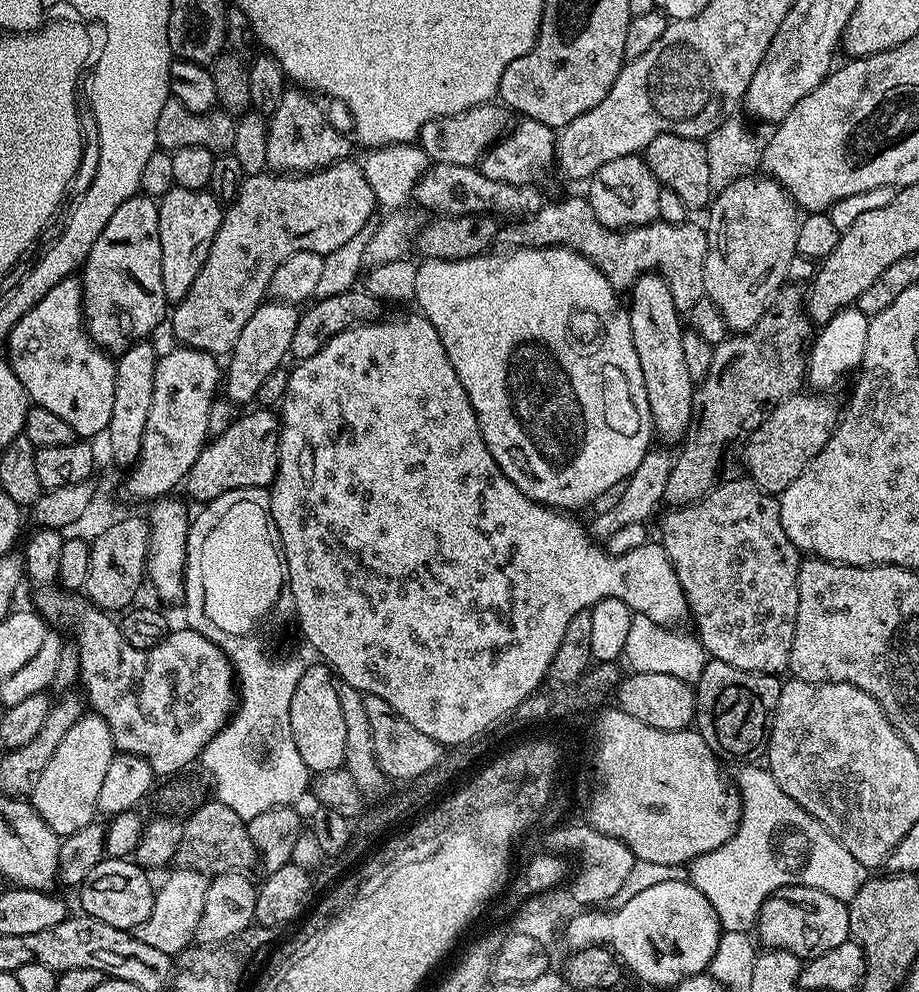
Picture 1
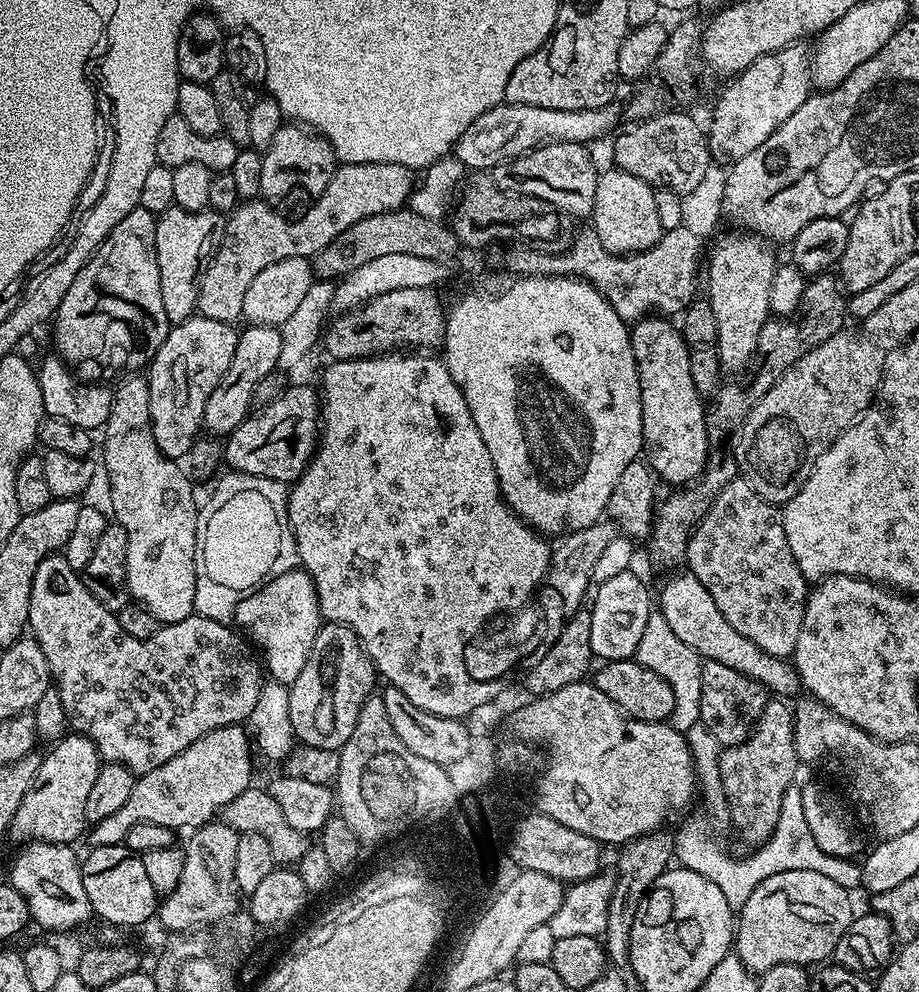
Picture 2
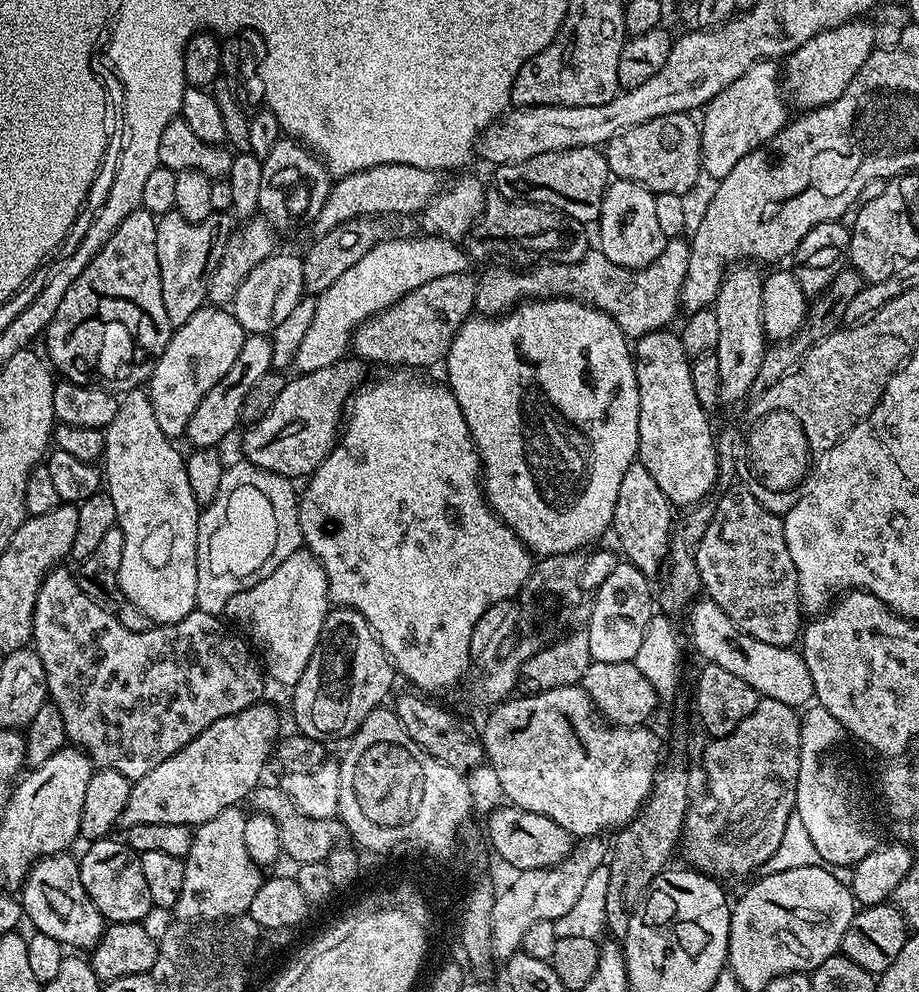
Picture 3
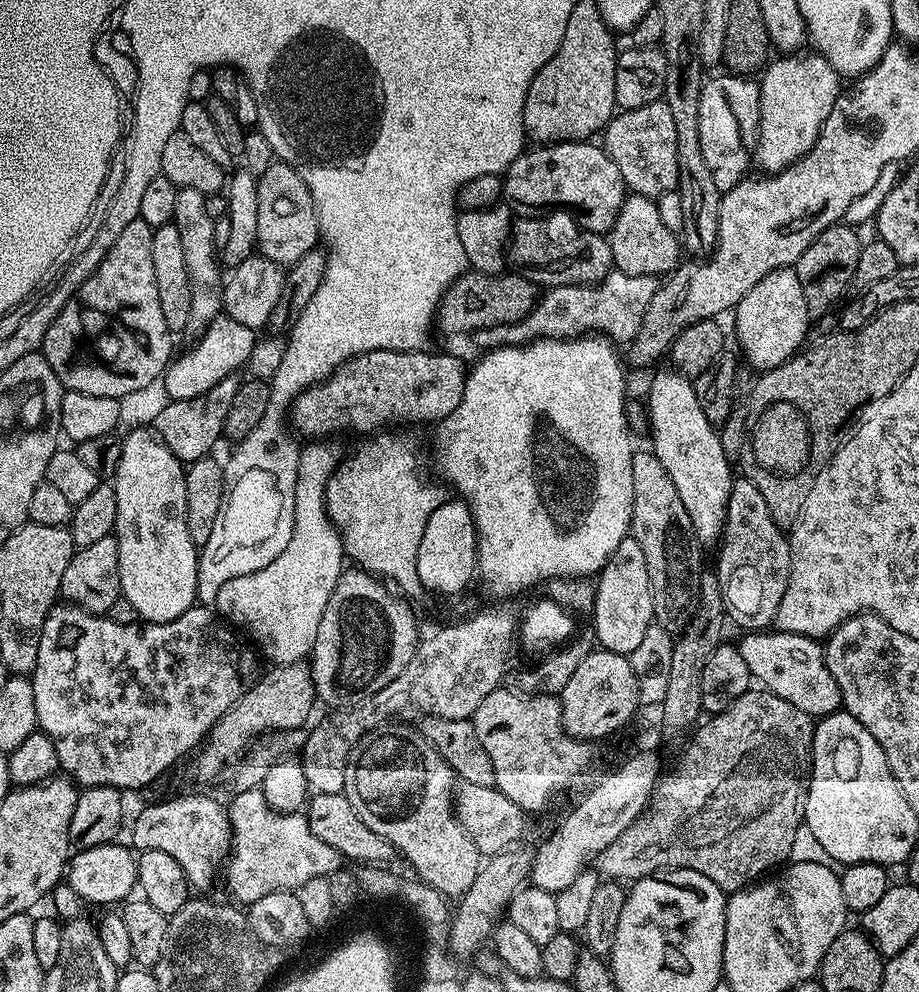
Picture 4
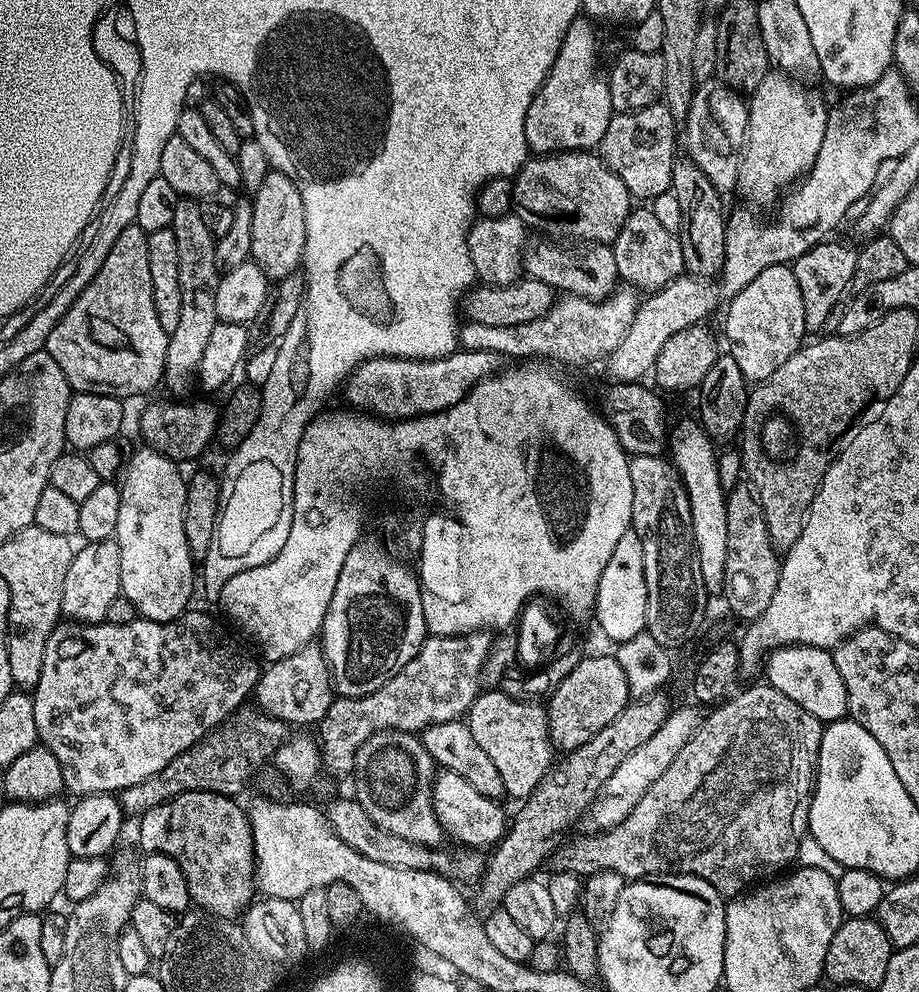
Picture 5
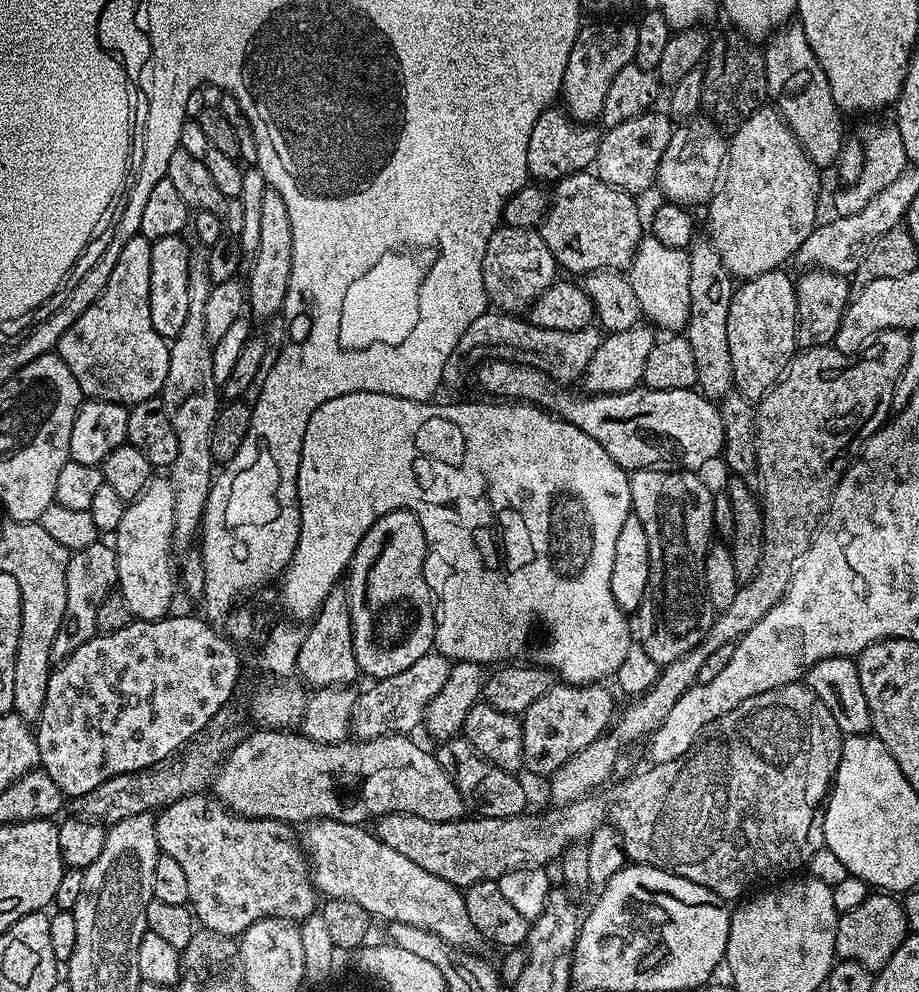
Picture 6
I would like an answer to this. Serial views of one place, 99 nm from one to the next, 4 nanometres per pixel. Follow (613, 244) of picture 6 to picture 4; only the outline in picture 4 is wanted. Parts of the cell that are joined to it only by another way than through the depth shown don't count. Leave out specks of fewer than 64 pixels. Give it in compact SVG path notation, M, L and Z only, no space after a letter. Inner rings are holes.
M552 142L547 145L549 148L521 152L503 177L502 192L513 205L563 210L575 216L587 232L608 234L626 199L624 179L599 143L580 143Z

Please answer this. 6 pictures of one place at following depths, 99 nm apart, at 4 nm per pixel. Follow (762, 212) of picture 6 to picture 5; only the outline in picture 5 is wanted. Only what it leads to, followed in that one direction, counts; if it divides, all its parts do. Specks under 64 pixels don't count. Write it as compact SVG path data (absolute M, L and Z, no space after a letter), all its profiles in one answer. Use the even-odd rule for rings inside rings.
M772 70L762 78L762 82L758 82L758 86L750 93L750 99L747 101L748 125L744 135L744 146L740 150L738 192L756 204L770 203L787 184L795 185L801 178L806 177L818 158L818 150L822 150L828 115L825 109L820 109L818 101L811 100L799 87L803 88L787 75Z

